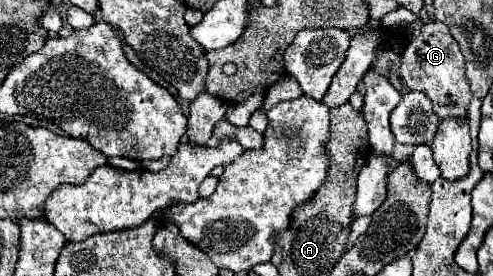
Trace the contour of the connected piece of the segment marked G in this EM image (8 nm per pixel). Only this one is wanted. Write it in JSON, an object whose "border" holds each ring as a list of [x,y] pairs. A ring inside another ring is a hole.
{"border":[[[430,20],[422,26],[420,36],[408,42],[406,50],[402,52],[400,78],[408,90],[420,90],[432,100],[434,114],[440,120],[466,116],[472,92],[468,88],[468,80],[464,74],[464,56],[446,24]]]}

